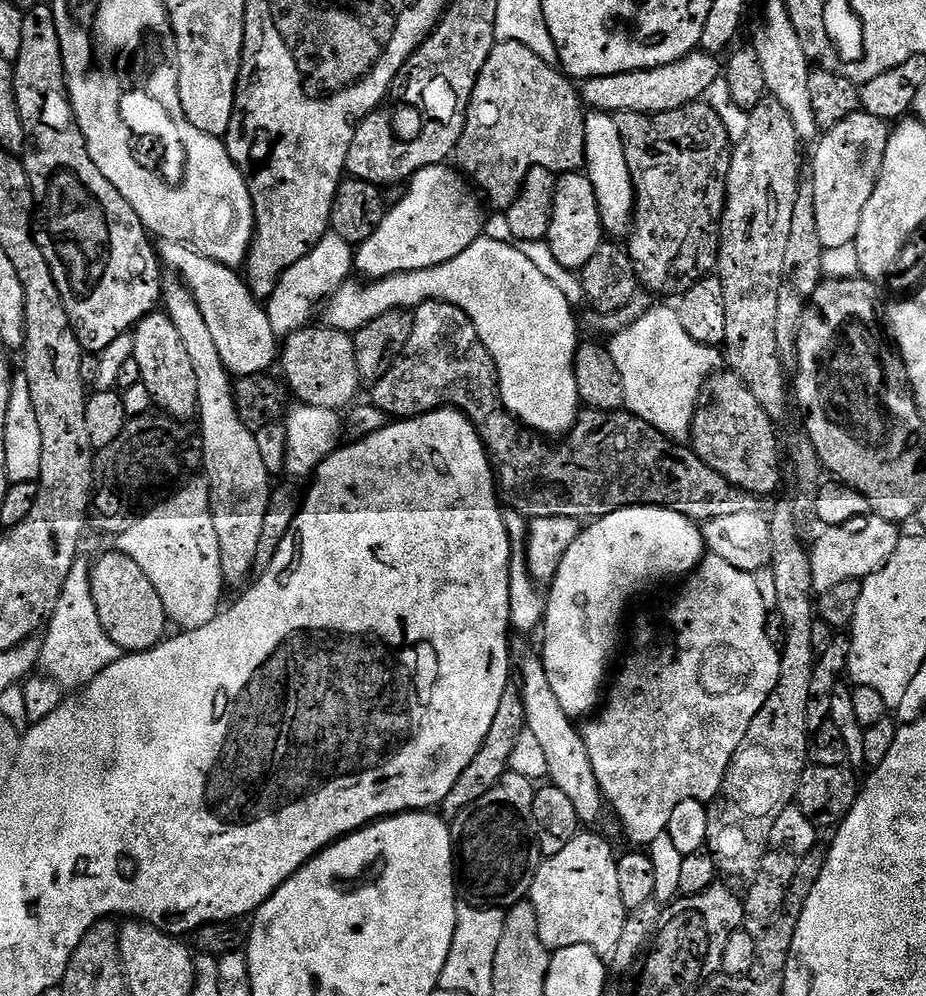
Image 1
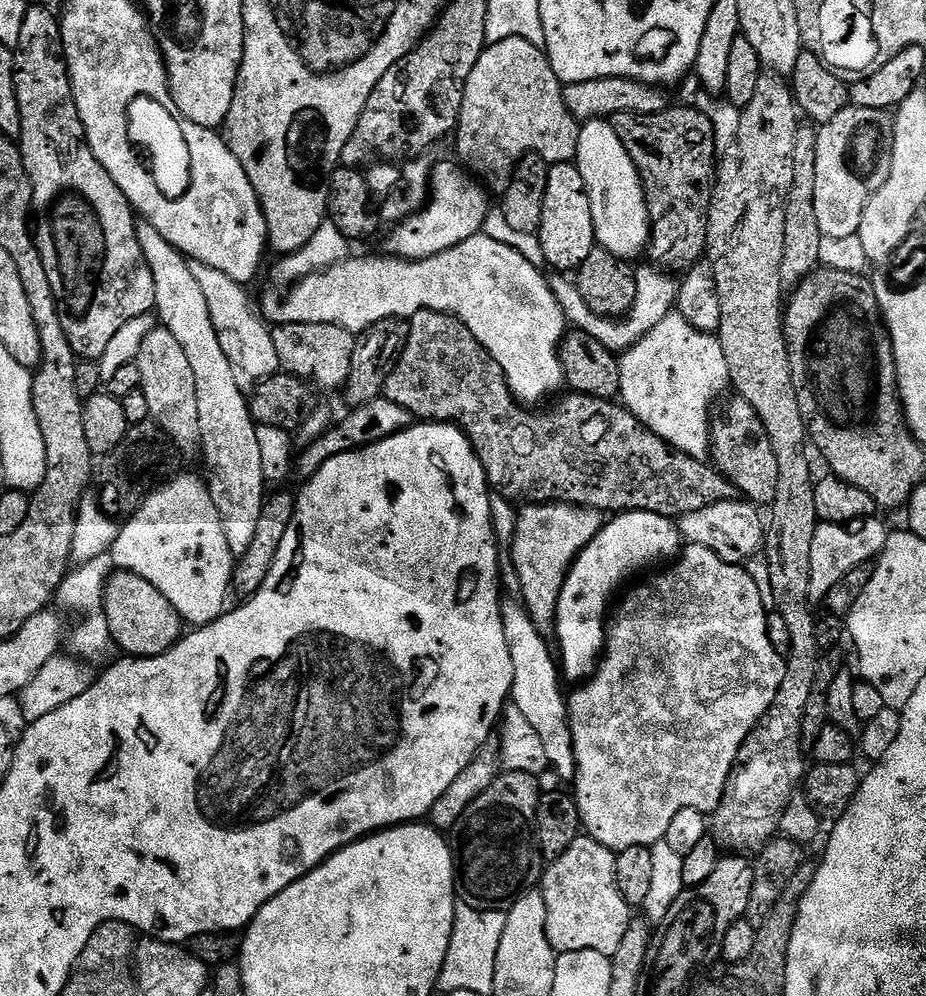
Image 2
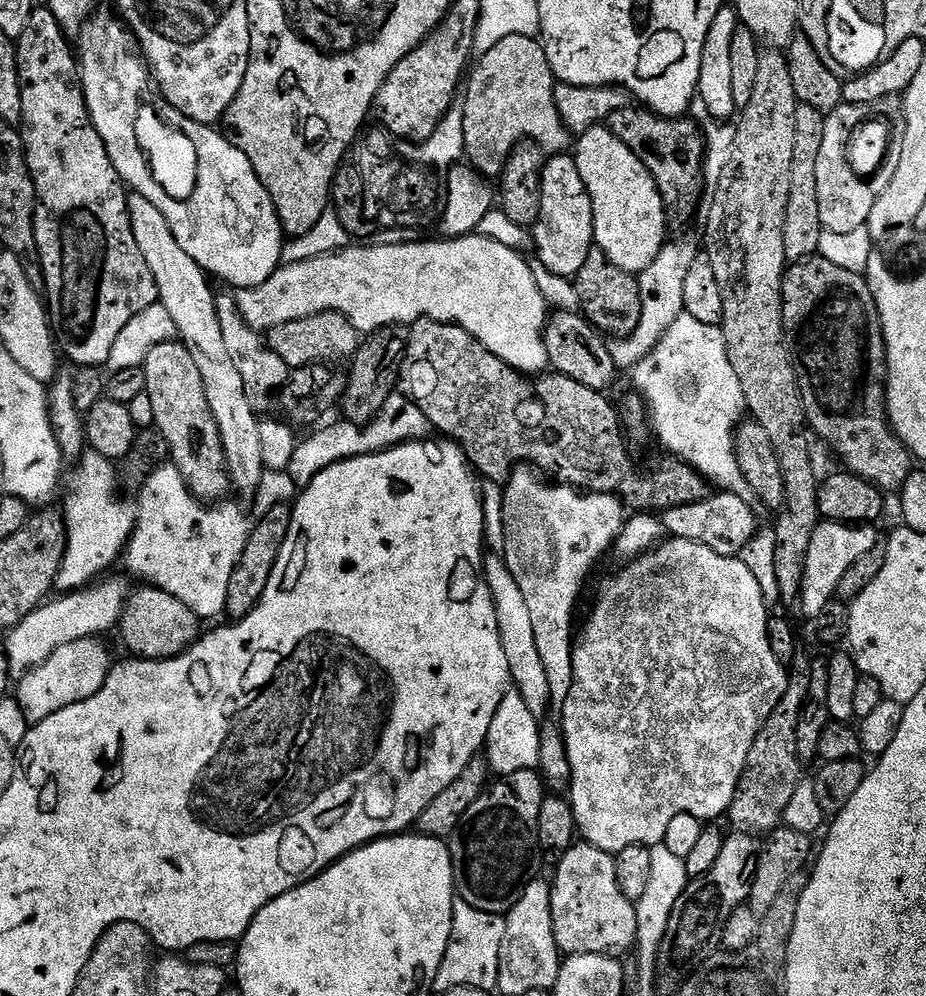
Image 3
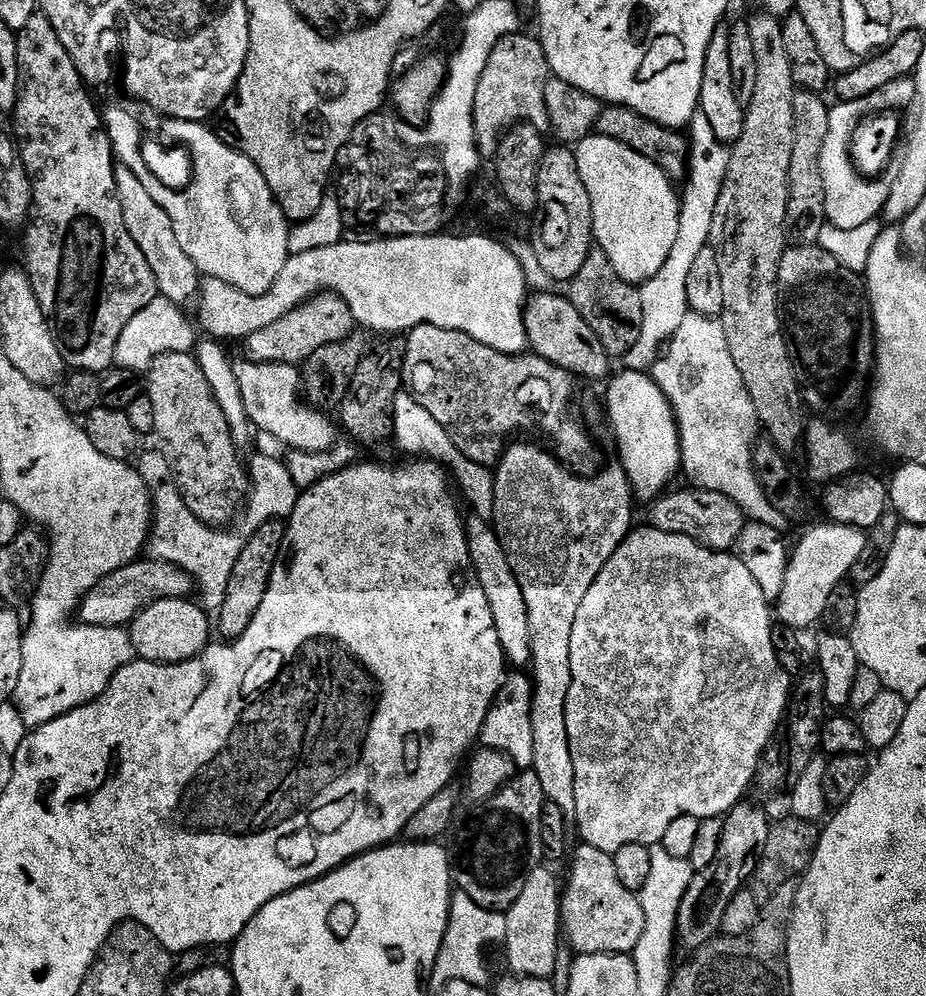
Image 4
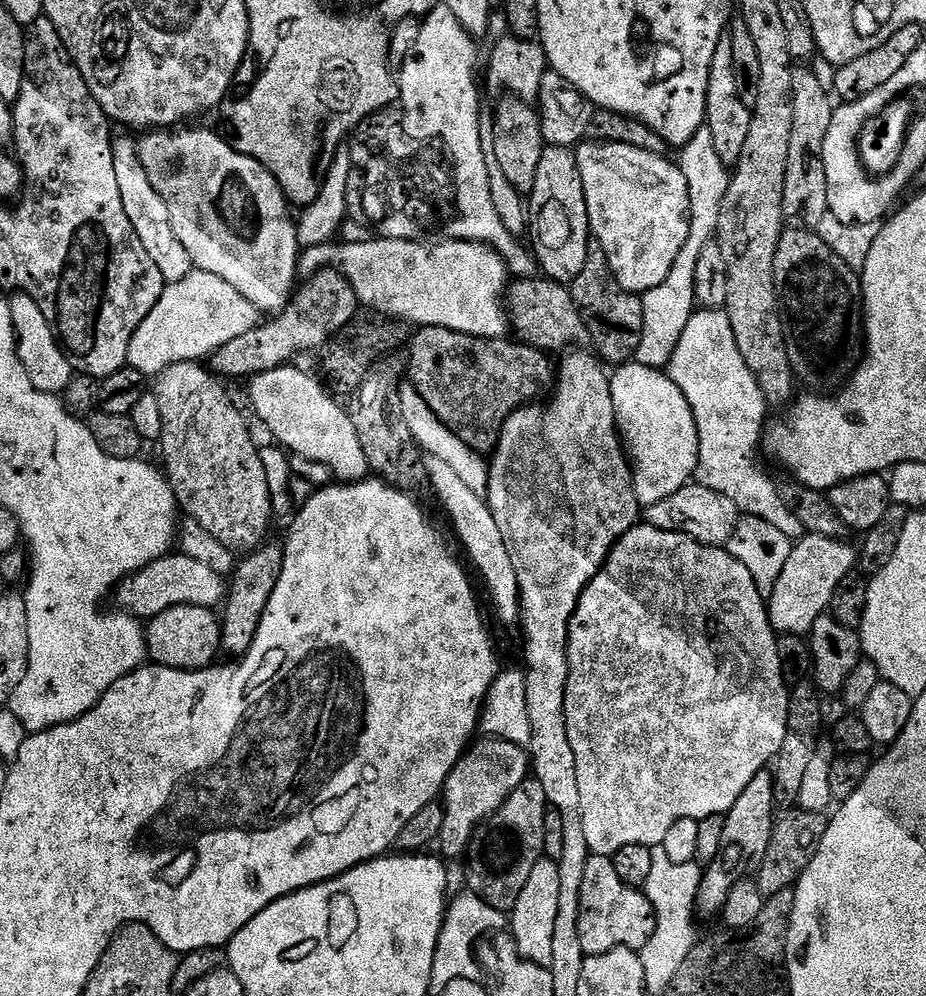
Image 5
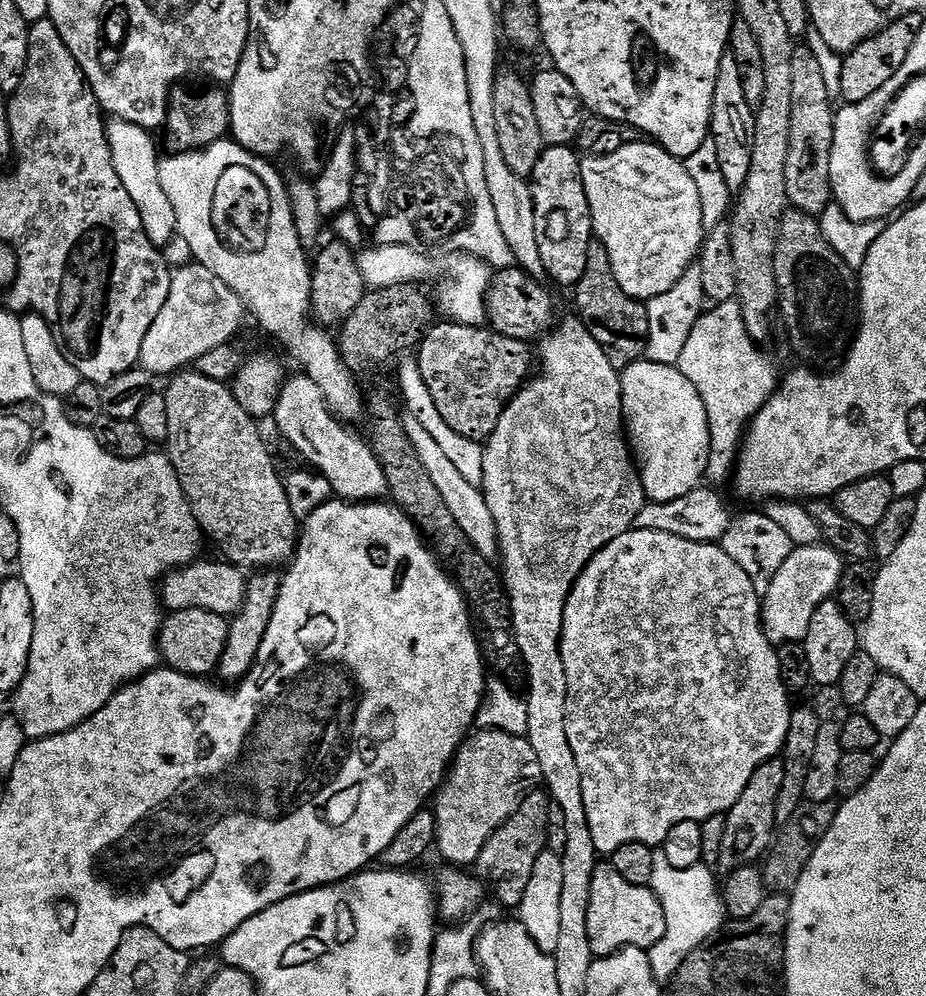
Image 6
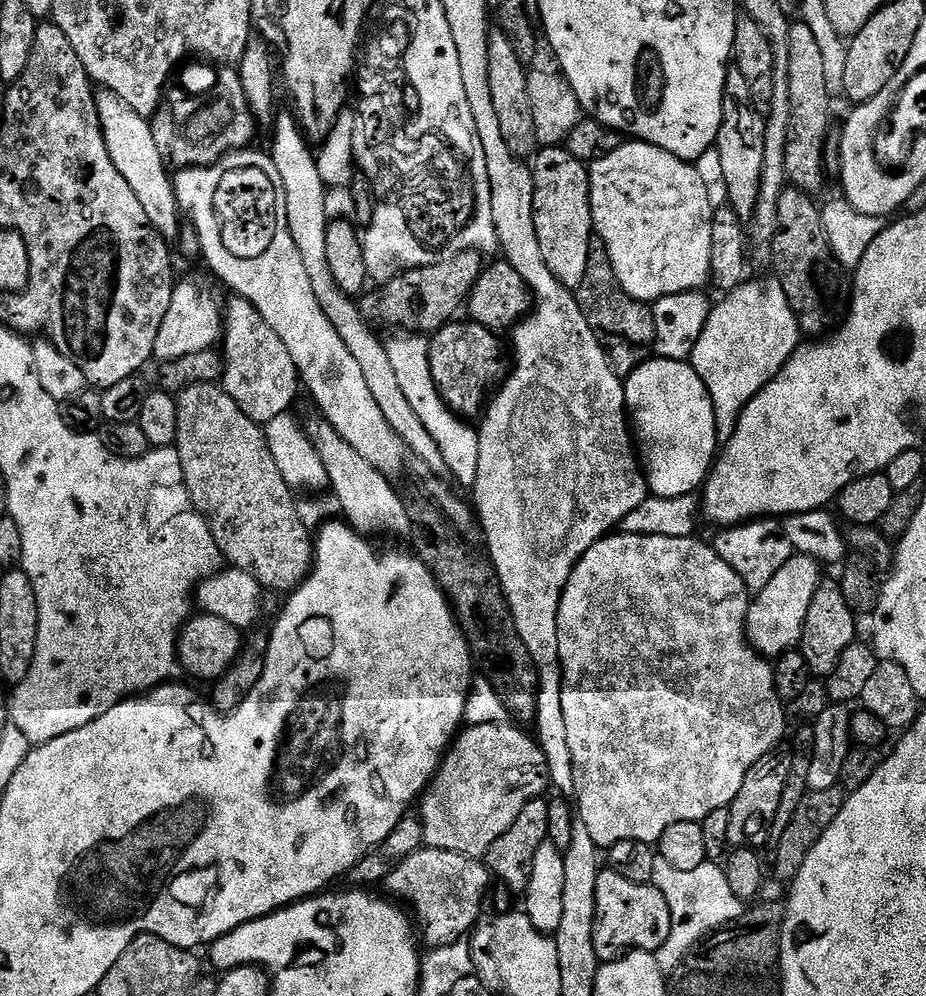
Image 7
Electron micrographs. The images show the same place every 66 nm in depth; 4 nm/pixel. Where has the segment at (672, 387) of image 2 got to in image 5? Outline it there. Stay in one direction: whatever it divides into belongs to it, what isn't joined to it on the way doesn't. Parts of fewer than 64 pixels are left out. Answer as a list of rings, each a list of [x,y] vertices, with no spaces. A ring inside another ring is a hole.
[[[697,310],[692,313],[682,338],[670,358],[667,374],[686,394],[690,410],[694,410],[694,422],[698,426],[700,461],[696,467],[695,483],[706,486],[706,490],[718,490],[726,494],[741,514],[762,518],[782,530],[786,538],[794,542],[805,535],[802,522],[786,506],[779,487],[768,481],[756,465],[756,451],[761,451],[762,437],[766,432],[764,419],[770,413],[770,405],[764,399],[756,375],[746,366],[738,342],[734,342],[734,330],[724,310]]]

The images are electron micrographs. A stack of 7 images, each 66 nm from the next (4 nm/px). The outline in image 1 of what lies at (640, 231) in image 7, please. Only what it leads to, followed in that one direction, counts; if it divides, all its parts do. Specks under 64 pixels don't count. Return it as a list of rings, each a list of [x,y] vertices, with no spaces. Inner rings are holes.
[[[612,114],[585,115],[584,129],[586,130],[584,168],[598,198],[602,226],[609,237],[627,237],[632,227],[632,214],[636,211],[636,191],[630,178],[630,166],[626,166],[626,154],[622,138],[618,134],[616,117]]]

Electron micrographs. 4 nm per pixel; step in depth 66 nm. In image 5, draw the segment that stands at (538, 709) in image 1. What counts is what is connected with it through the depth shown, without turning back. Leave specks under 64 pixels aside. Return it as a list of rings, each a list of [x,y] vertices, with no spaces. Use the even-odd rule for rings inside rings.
[[[428,456],[426,459],[426,470],[428,471],[428,484],[430,485],[430,488],[433,488],[433,490],[436,491],[436,496],[438,499],[440,499],[441,506],[444,507],[445,512],[448,514],[448,520],[450,523],[452,523],[452,528],[454,531],[456,531],[456,536],[458,539],[460,539],[460,544],[462,547],[464,547],[465,554],[468,555],[469,561],[467,560],[467,563],[471,565],[474,572],[474,567],[476,567],[477,573],[475,572],[475,575],[478,577],[478,580],[478,575],[480,575],[480,580],[482,583],[484,583],[484,588],[486,591],[488,591],[489,598],[492,599],[492,608],[494,611],[496,611],[497,618],[500,619],[506,627],[513,627],[515,629],[520,622],[520,587],[518,586],[518,573],[514,570],[514,561],[510,559],[510,550],[506,550],[506,538],[502,538],[502,530],[499,528],[498,522],[494,522],[494,514],[490,510],[487,499],[485,499],[483,496],[479,496],[478,494],[474,494],[474,490],[469,490],[468,487],[465,486],[463,479],[459,477],[456,471],[453,470],[452,467],[450,467],[450,465],[448,465],[446,462],[442,462],[442,458]]]

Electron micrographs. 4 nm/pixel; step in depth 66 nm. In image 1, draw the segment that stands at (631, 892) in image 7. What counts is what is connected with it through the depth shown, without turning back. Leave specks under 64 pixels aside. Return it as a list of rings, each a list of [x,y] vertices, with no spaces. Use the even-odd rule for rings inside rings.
[[[581,830],[574,842],[566,846],[566,850],[541,859],[535,865],[530,902],[538,918],[538,938],[542,938],[542,946],[546,946],[549,953],[562,950],[566,946],[590,946],[590,950],[594,950],[597,956],[611,957],[614,946],[618,946],[618,938],[622,938],[626,915],[622,893],[618,891],[617,859],[617,853],[612,853],[611,846],[602,837],[595,836],[592,830]]]

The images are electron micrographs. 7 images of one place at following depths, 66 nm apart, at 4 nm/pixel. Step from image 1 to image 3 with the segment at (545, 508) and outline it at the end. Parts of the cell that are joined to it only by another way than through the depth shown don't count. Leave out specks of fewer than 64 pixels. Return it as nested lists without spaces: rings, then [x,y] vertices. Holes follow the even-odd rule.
[[[423,319],[411,325],[408,333],[408,349],[400,366],[398,388],[419,406],[429,425],[435,431],[437,428],[441,437],[453,440],[464,451],[468,463],[484,480],[493,480],[498,485],[507,484],[514,466],[531,465],[557,484],[582,492],[617,496],[629,509],[636,508],[632,510],[640,514],[662,514],[674,506],[702,502],[710,494],[708,481],[685,460],[652,460],[648,468],[636,468],[621,413],[605,393],[590,390],[590,386],[582,386],[582,382],[574,382],[574,378],[555,370],[537,375],[533,388],[528,380],[531,379],[525,373],[502,362],[502,358],[482,346],[466,329],[457,324],[443,324],[441,320]]]

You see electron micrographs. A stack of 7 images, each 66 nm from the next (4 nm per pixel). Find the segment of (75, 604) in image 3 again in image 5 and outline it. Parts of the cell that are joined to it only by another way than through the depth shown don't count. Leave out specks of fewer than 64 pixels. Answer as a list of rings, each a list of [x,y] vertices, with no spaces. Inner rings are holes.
[[[176,552],[148,563],[134,575],[127,576],[114,593],[114,600],[123,611],[140,620],[149,620],[175,605],[202,606],[215,609],[227,597],[225,577],[205,563],[198,562],[183,553]]]

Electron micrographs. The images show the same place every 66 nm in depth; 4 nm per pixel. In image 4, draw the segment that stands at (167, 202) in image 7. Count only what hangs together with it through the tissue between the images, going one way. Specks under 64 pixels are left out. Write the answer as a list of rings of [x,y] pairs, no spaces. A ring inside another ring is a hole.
[[[117,167],[116,189],[118,202],[122,202],[126,230],[130,230],[130,238],[138,242],[138,250],[146,254],[146,262],[150,262],[150,270],[154,270],[159,295],[179,306],[186,305],[187,300],[195,301],[201,290],[202,273],[194,266],[190,254],[186,254],[186,250],[182,250],[182,245],[178,243],[170,214],[166,214],[166,210],[162,210],[162,206],[150,198],[146,186],[142,186],[142,182],[138,182],[138,178],[128,168]]]

